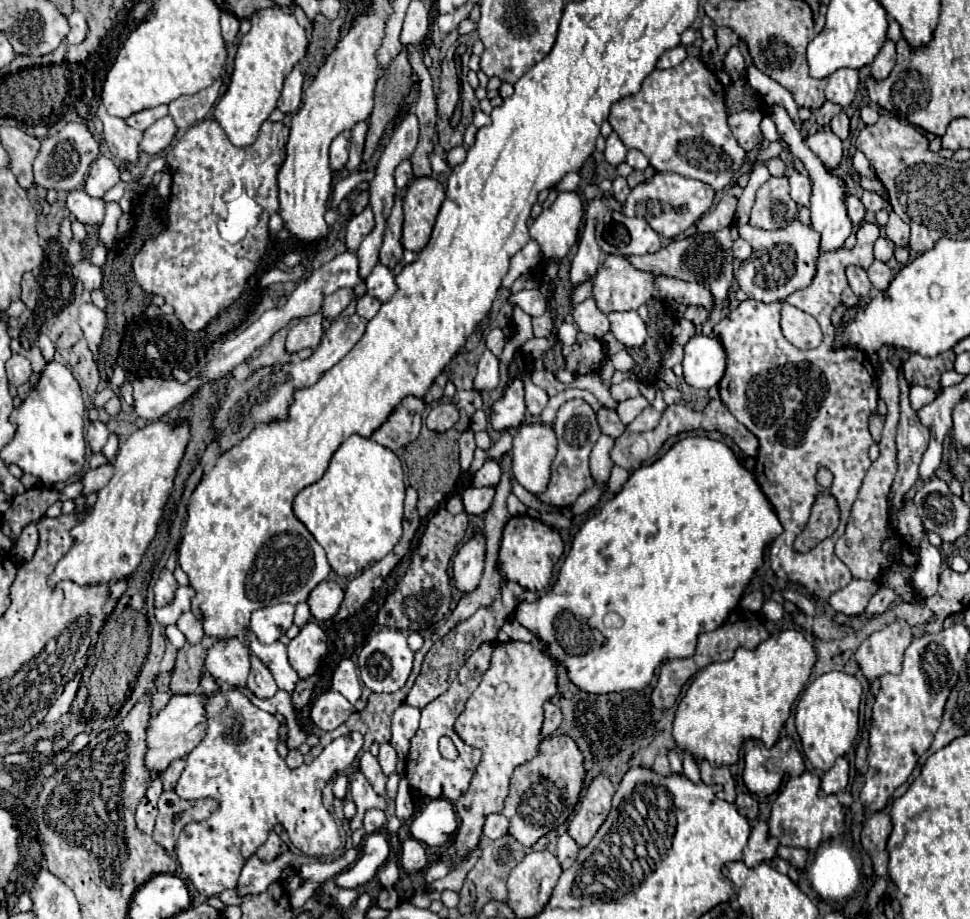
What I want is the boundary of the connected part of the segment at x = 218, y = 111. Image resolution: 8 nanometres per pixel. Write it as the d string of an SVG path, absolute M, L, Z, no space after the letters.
M266 8L252 16L250 22L250 32L238 42L234 70L226 94L214 106L214 120L220 124L234 146L250 146L256 140L262 122L276 108L280 86L288 70L292 70L292 66L296 66L306 56L308 48L306 30L292 14L286 14L280 8Z

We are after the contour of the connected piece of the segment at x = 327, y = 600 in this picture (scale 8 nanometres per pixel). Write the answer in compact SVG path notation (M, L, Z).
M326 580L320 586L316 586L316 590L312 590L308 606L318 622L326 622L336 616L342 600L344 600L344 590L336 582Z

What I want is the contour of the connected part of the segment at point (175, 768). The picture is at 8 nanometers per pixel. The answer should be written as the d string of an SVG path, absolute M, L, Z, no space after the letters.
M180 758L180 760L174 760L174 762L164 770L162 782L164 782L164 788L166 788L166 790L172 790L172 788L176 786L176 782L178 782L184 766L186 766L186 758Z

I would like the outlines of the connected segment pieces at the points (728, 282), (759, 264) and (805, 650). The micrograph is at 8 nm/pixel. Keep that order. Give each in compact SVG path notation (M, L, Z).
M726 226L712 234L698 234L698 238L690 236L684 240L674 240L654 254L630 256L630 262L640 270L648 270L658 276L672 276L684 282L698 282L706 286L714 294L716 304L720 304L728 296L728 288L732 286L734 280L732 242L734 242L734 228Z
M798 220L780 230L758 230L750 224L738 224L738 234L752 246L750 258L738 268L738 284L748 298L764 304L784 302L792 292L806 288L816 274L816 258L820 246L820 234Z
M784 630L754 650L738 648L730 660L708 664L678 704L672 728L676 746L690 752L696 762L708 760L712 766L736 764L742 742L752 736L772 748L814 662L816 652L806 638L796 630Z

